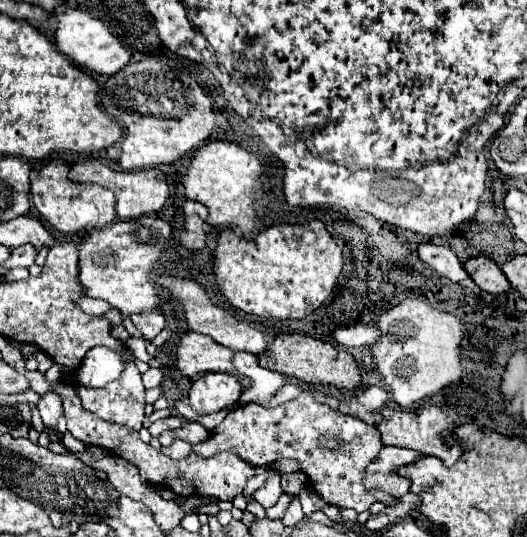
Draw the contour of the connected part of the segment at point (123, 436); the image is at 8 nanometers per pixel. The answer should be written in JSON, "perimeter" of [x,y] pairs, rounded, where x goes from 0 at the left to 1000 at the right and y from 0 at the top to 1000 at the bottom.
{"perimeter":[[[118,713],[118,717],[102,721],[102,728],[121,747],[121,773],[129,780],[129,803],[144,818],[152,818],[163,829],[186,829],[194,836],[205,832],[205,840],[213,847],[224,847],[224,851],[247,858],[250,866],[258,866],[266,877],[266,888],[273,896],[292,899],[292,903],[307,899],[307,903],[323,907],[334,922],[345,922],[345,926],[402,926],[406,922],[416,931],[440,933],[459,918],[467,896],[486,885],[486,873],[478,866],[471,866],[463,855],[455,855],[452,847],[440,847],[440,844],[414,844],[406,855],[402,851],[383,855],[372,844],[361,844],[361,851],[349,851],[342,858],[323,855],[307,840],[292,836],[285,825],[273,825],[266,818],[262,803],[250,803],[247,795],[231,795],[224,788],[205,788],[201,780],[190,780],[190,777],[175,773],[171,765],[159,765],[140,717]]]}

